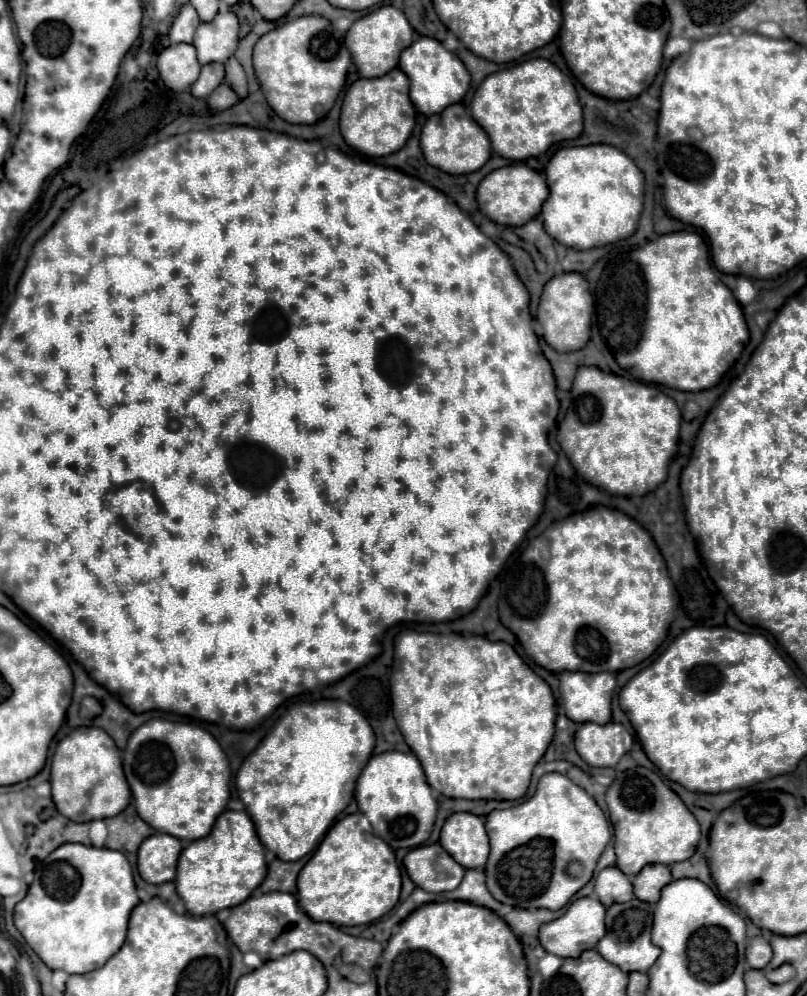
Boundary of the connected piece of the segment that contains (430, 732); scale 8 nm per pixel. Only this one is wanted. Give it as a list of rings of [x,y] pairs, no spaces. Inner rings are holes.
[[[408,630],[400,633],[394,644],[394,670],[390,676],[390,696],[392,696],[392,710],[396,724],[418,756],[428,784],[448,798],[466,798],[466,800],[520,800],[526,796],[532,770],[538,760],[544,756],[552,736],[555,732],[556,704],[550,686],[534,674],[534,670],[516,654],[516,650],[506,642],[490,642],[484,636],[465,635],[461,633],[438,634]]]

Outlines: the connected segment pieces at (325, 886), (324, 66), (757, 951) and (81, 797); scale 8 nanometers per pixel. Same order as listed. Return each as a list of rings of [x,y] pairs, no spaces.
[[[362,812],[344,816],[338,820],[324,840],[320,842],[314,856],[306,862],[302,872],[298,874],[298,902],[302,910],[318,922],[332,922],[338,926],[358,926],[370,924],[384,914],[388,914],[400,898],[400,868],[394,856],[394,850],[378,836],[374,836],[370,822]]]
[[[318,14],[286,22],[264,34],[254,46],[256,78],[264,96],[268,96],[266,102],[290,124],[314,124],[330,112],[346,82],[350,62],[352,56],[344,42],[336,38],[330,20]]]
[[[762,936],[752,938],[746,948],[746,960],[750,968],[764,968],[772,960],[772,946]]]
[[[82,726],[58,742],[52,756],[52,798],[60,814],[74,822],[90,822],[120,814],[130,804],[130,788],[122,772],[120,750],[98,726]]]

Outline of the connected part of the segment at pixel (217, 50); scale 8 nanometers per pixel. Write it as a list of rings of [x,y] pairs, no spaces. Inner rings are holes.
[[[220,10],[212,22],[202,22],[194,36],[200,64],[226,62],[238,44],[238,18],[232,10]]]

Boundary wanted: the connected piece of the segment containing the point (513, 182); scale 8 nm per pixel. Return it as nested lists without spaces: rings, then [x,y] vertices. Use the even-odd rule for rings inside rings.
[[[510,164],[510,166],[504,166],[504,168],[490,172],[480,182],[478,192],[476,192],[476,200],[478,200],[480,210],[496,224],[522,226],[538,216],[548,194],[550,194],[550,188],[548,188],[542,174],[538,174],[536,170],[532,170],[526,164]]]

